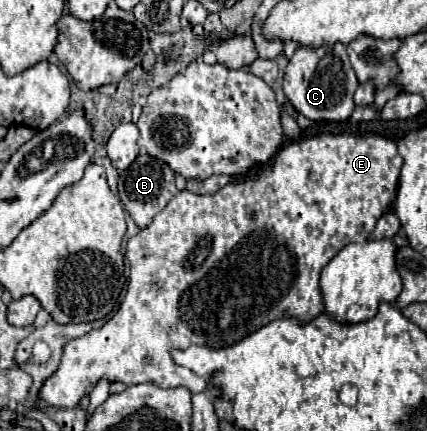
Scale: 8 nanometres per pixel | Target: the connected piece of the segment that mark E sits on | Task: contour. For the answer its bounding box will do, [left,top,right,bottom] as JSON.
[40,133,402,407]

